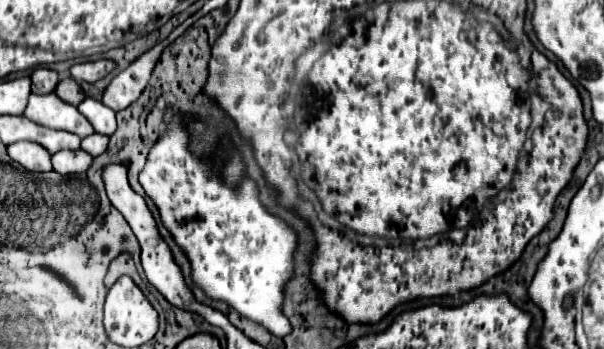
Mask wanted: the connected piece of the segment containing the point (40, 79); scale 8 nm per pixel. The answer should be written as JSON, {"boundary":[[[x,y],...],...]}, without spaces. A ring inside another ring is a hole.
{"boundary":[[[36,68],[32,72],[32,92],[34,94],[50,94],[58,84],[58,74],[50,68]]]}

